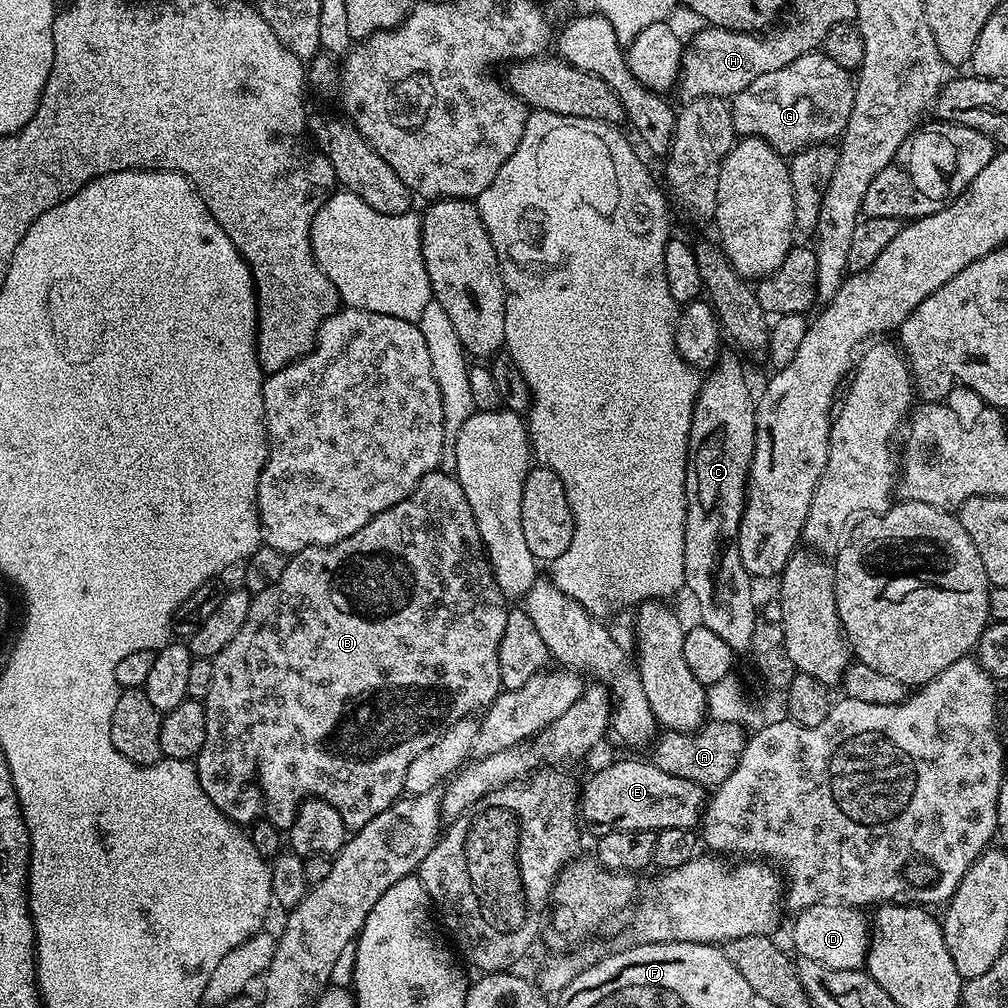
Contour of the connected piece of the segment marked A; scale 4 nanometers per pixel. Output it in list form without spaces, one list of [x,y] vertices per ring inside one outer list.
[[[712,720],[695,732],[661,731],[650,748],[651,763],[656,764],[658,770],[666,770],[666,774],[674,774],[674,778],[686,778],[705,786],[719,786],[730,778],[730,774],[734,774],[734,766],[738,766],[738,758],[742,758],[746,739],[746,732],[742,729],[739,723]]]

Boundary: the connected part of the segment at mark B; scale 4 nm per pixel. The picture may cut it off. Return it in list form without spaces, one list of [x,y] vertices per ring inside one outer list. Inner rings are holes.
[[[437,470],[426,474],[416,489],[402,502],[382,510],[362,530],[342,538],[342,542],[323,548],[315,544],[301,552],[288,556],[286,570],[274,586],[255,593],[252,597],[250,614],[242,622],[242,630],[234,634],[230,646],[217,656],[211,657],[214,679],[210,681],[210,694],[202,702],[206,710],[206,742],[195,758],[196,773],[202,790],[234,823],[251,826],[257,820],[269,820],[281,830],[291,828],[301,804],[313,798],[324,800],[342,818],[345,829],[355,830],[366,826],[370,818],[378,818],[404,792],[406,770],[410,762],[418,758],[450,726],[459,720],[469,719],[473,714],[486,710],[502,691],[498,670],[498,646],[502,642],[502,630],[506,630],[506,618],[510,608],[492,573],[492,565],[484,550],[474,514],[462,486],[455,475]]]

